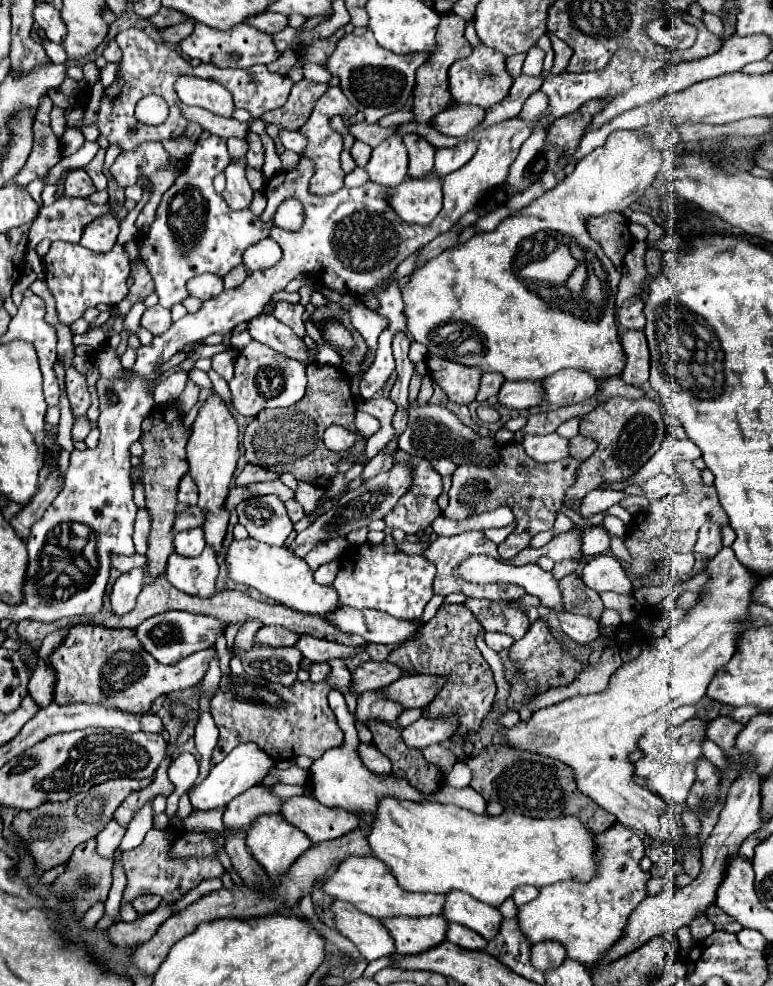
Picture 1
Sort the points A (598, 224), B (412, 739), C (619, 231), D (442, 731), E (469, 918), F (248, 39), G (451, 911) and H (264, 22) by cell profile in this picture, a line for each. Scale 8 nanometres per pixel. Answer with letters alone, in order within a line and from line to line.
A C
B D
E G
F
H

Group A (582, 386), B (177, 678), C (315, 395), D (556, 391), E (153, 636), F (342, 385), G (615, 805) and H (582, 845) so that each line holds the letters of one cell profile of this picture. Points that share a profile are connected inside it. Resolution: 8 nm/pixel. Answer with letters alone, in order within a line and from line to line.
A D
B
C F
E
G
H

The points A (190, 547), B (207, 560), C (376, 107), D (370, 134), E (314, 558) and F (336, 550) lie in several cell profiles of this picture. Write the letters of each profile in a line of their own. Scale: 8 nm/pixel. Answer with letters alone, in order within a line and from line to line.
A
B
C
D
E F

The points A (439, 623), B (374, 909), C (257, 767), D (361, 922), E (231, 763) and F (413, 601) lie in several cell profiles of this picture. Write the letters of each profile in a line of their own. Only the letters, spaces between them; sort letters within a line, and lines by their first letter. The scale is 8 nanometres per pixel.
A
B
C E
D
F

